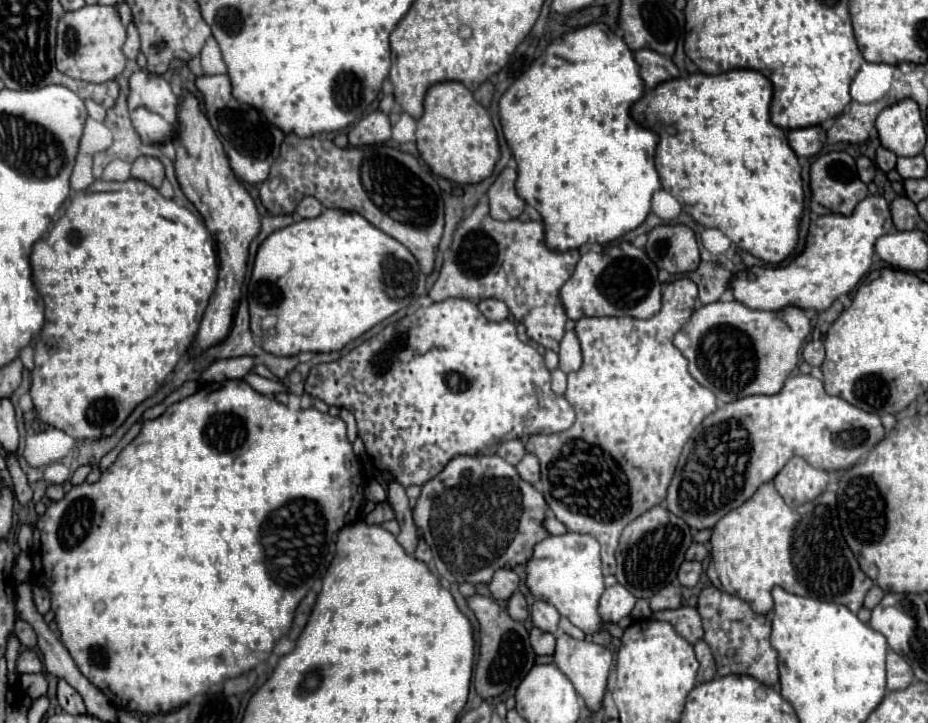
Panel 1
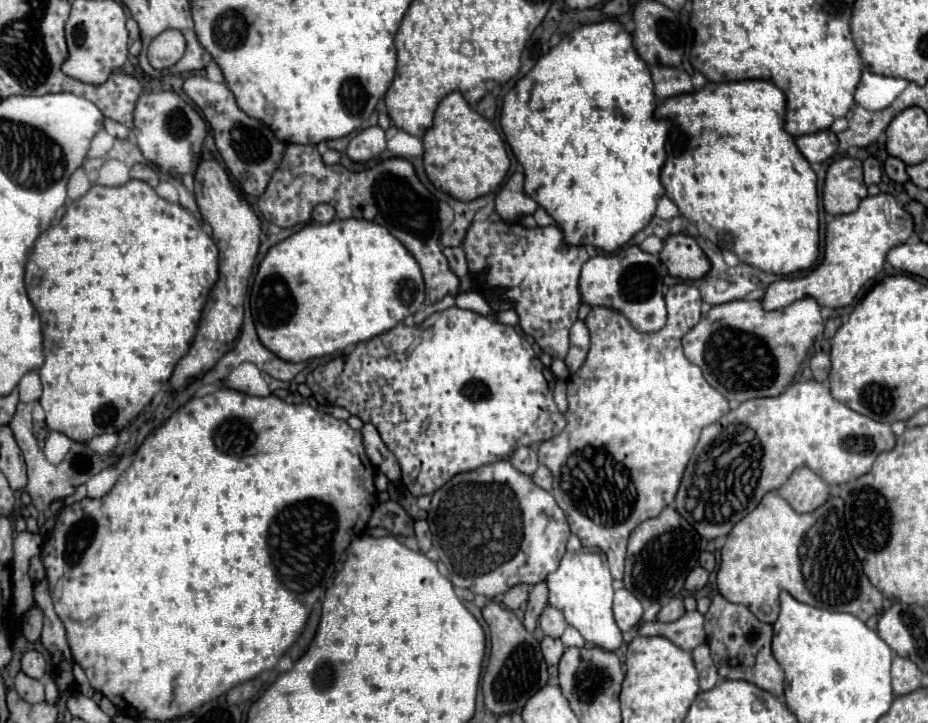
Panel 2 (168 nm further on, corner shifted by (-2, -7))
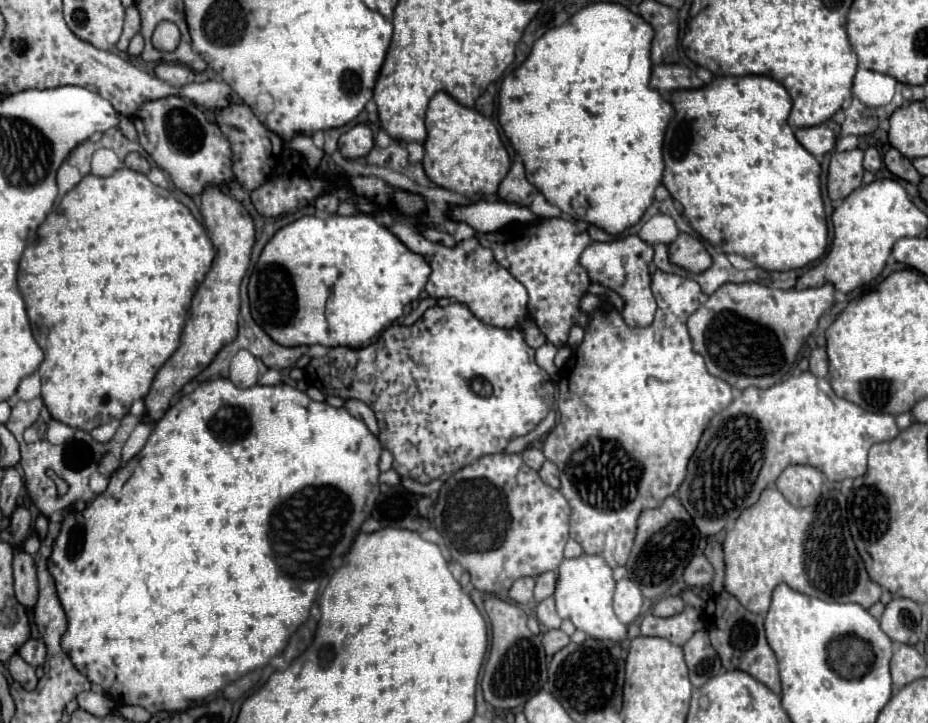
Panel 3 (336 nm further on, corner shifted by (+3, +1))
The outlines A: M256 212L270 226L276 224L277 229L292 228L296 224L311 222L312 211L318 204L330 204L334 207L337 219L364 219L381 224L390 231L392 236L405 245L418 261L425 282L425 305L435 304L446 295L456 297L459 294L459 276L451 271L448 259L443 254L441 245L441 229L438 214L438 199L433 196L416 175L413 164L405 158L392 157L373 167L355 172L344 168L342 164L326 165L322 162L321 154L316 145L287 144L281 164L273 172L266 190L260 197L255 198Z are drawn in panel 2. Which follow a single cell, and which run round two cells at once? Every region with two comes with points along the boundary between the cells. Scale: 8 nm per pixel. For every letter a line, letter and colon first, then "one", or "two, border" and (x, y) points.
A: one

